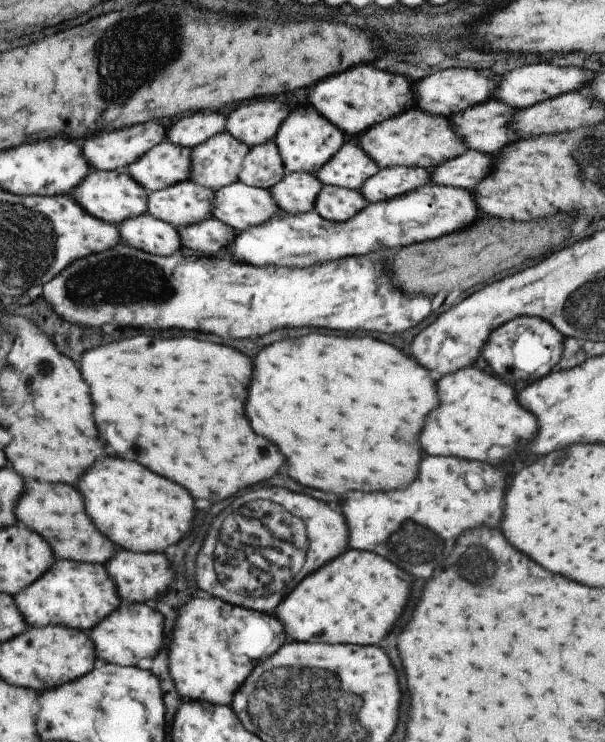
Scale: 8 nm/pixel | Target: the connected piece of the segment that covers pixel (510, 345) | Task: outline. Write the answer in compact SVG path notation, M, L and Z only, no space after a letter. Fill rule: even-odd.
M522 316L522 318L516 318L516 320L509 320L506 324L500 325L494 329L494 332L490 334L482 354L488 362L488 370L502 376L508 384L514 384L518 380L522 382L532 382L532 380L538 380L538 378L544 378L546 374L552 372L552 368L558 364L558 360L562 358L562 346L564 344L564 336L554 328L550 326L546 320L540 320L540 318L528 318L528 316ZM520 340L526 340L526 352L536 352L534 354L534 360L528 360L528 370L521 371L514 367L514 348Z

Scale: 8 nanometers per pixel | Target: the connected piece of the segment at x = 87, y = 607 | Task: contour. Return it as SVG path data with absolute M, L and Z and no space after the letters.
M57 559L44 576L13 597L29 626L58 625L86 632L122 604L117 586L103 564L79 563L70 559Z

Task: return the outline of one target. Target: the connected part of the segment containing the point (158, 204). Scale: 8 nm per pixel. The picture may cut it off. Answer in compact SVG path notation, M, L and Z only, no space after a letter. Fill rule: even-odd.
M190 180L149 194L147 212L177 229L213 218L216 190Z

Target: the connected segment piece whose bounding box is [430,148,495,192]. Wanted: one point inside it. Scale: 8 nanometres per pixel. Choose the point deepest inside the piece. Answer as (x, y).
(466, 171)

